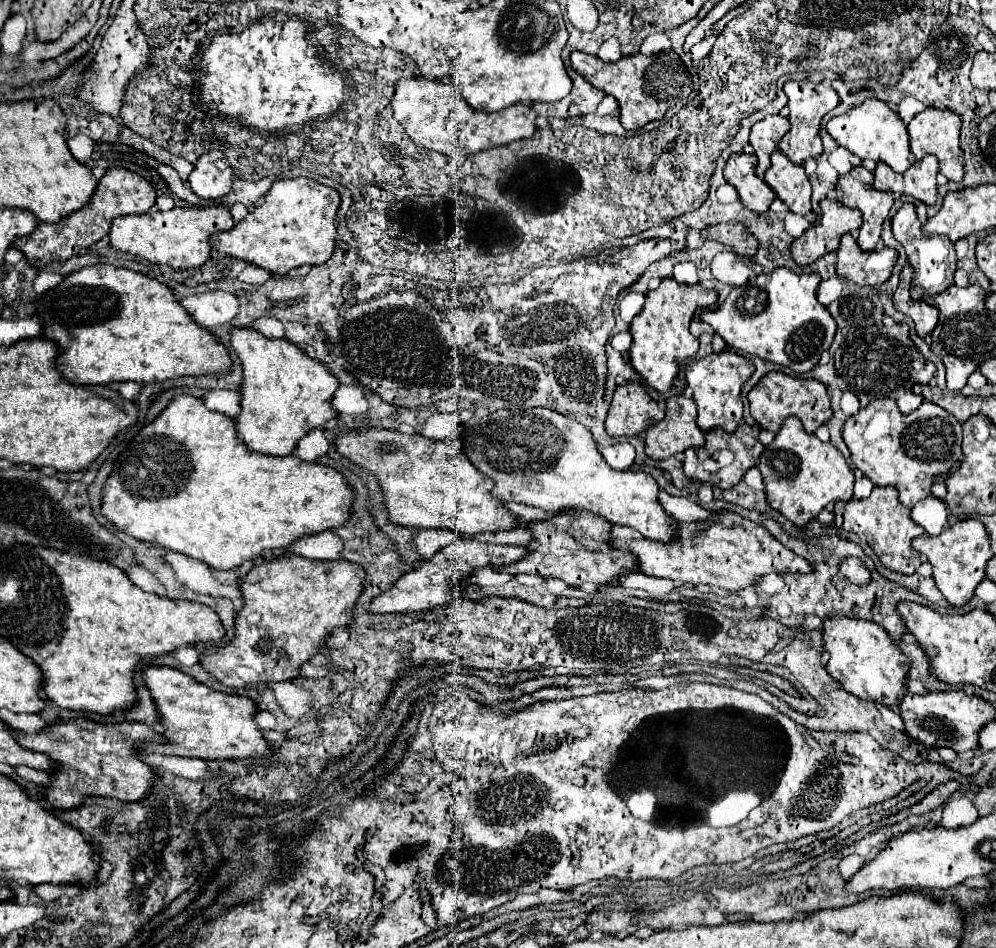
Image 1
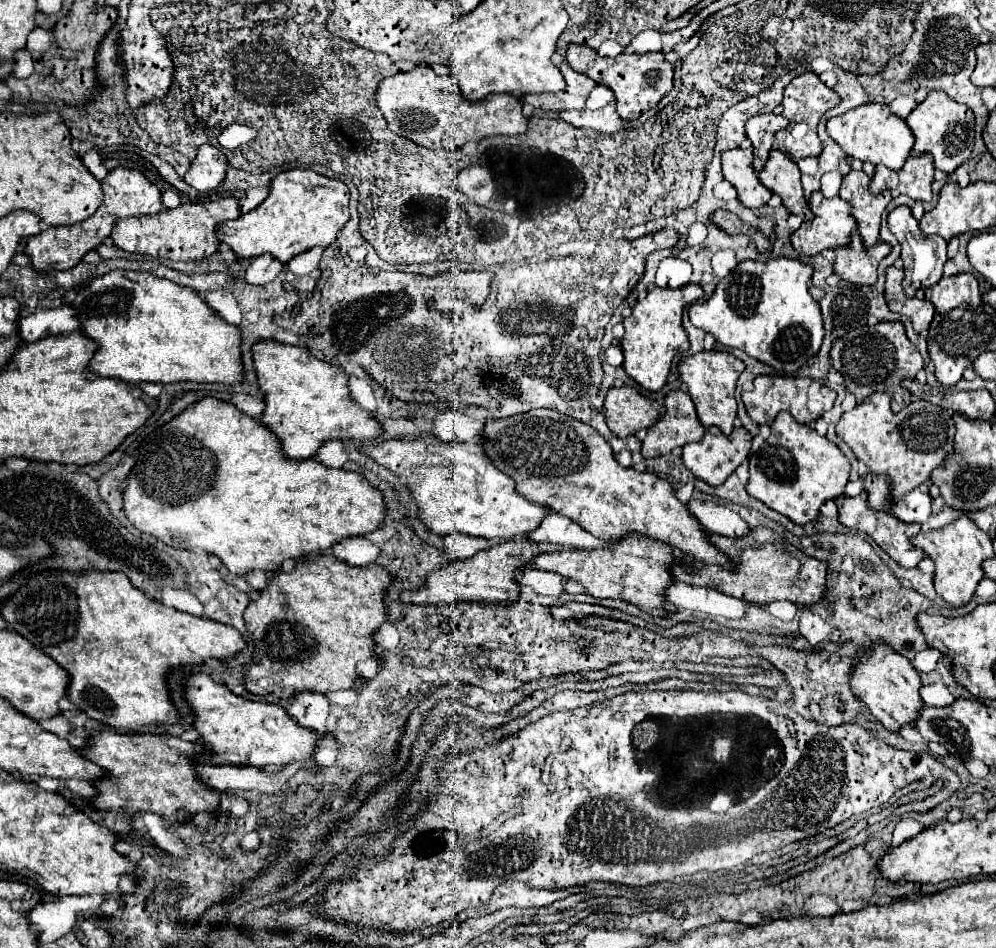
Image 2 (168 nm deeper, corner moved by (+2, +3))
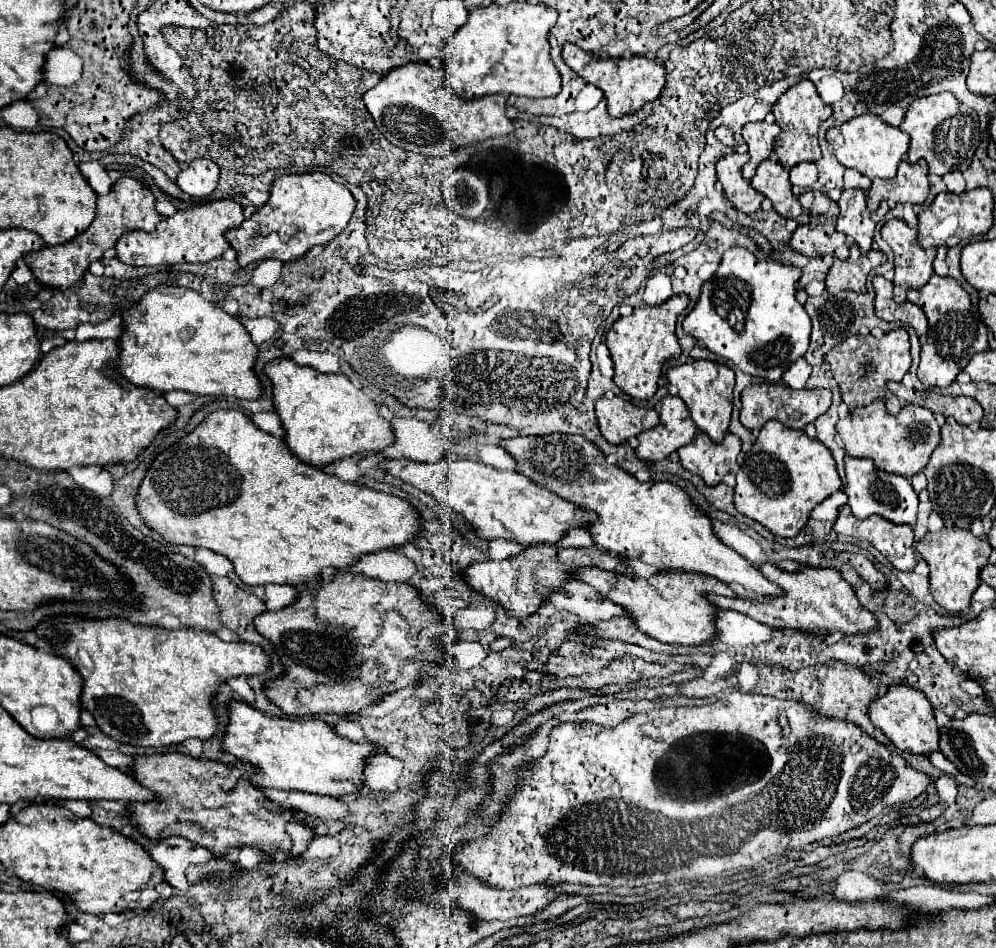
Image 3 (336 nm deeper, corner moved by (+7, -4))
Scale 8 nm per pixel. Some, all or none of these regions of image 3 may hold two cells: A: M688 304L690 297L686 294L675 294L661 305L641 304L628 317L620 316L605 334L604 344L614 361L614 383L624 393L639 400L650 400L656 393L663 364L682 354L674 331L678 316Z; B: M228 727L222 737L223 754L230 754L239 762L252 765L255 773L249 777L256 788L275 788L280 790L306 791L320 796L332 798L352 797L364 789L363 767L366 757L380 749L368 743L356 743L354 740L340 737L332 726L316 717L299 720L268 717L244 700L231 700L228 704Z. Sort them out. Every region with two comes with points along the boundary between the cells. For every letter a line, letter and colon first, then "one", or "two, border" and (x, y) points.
A: one
B: one

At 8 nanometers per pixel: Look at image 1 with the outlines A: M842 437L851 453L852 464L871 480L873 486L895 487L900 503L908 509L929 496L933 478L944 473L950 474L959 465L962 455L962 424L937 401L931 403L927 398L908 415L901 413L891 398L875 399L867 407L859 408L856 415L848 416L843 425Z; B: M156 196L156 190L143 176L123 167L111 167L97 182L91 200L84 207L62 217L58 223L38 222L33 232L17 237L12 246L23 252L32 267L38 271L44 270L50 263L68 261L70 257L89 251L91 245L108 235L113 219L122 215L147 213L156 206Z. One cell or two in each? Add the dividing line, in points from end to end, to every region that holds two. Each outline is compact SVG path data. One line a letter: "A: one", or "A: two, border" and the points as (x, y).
A: one
B: one

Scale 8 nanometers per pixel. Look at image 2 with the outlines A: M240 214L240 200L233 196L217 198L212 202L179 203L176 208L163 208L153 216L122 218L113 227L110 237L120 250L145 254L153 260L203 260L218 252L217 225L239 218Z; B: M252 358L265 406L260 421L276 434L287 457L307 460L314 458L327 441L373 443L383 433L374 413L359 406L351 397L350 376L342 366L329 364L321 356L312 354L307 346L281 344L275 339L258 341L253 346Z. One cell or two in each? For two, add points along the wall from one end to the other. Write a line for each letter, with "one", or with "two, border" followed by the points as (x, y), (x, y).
A: one
B: one

